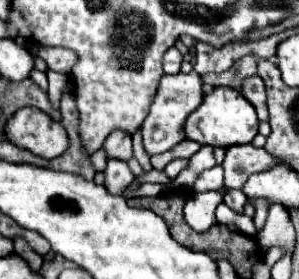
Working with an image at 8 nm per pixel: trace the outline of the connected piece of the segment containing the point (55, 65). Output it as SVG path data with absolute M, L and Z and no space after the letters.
M30 44L28 48L34 56L40 56L48 64L48 68L54 72L68 74L76 62L76 54L66 48L50 48L50 46L42 46L42 44Z

